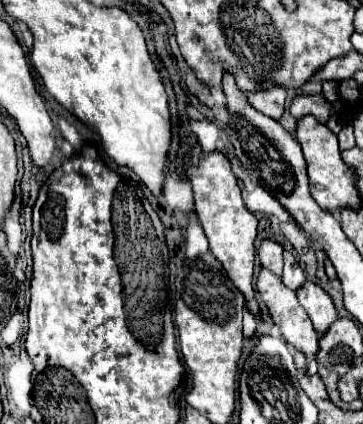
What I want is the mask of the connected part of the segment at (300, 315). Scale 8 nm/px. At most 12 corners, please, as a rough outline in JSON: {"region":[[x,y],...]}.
{"region":[[266,267],[256,287],[284,339],[302,353],[318,335],[296,293]]}

